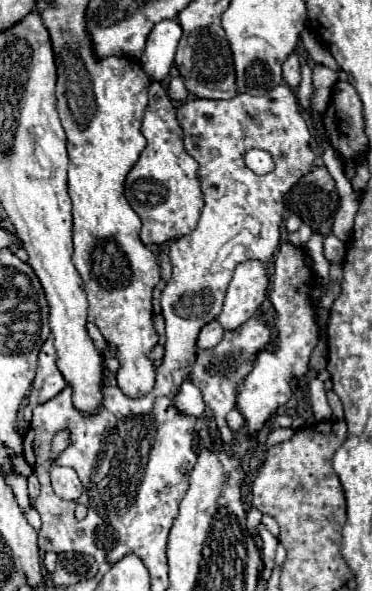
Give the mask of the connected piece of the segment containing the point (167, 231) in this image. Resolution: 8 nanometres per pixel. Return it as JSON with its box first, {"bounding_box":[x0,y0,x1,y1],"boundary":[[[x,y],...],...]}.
{"bounding_box":[125,81,203,245],"boundary":[[[153,81],[149,89],[149,105],[143,115],[141,133],[147,139],[139,161],[127,175],[125,197],[133,211],[141,217],[141,241],[145,245],[161,245],[189,235],[199,221],[203,195],[197,179],[197,161],[183,147],[183,129],[175,117],[177,109],[161,83]]]}

